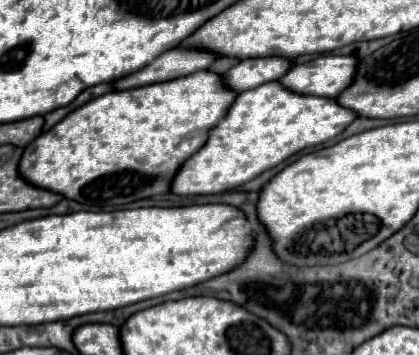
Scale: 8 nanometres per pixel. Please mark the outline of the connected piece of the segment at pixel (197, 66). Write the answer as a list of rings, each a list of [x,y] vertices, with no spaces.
[[[170,49],[170,53],[162,53],[162,57],[156,57],[138,73],[130,73],[122,79],[116,79],[112,85],[116,91],[126,91],[150,83],[186,77],[190,73],[206,69],[214,59],[218,59],[218,55],[200,49]]]

